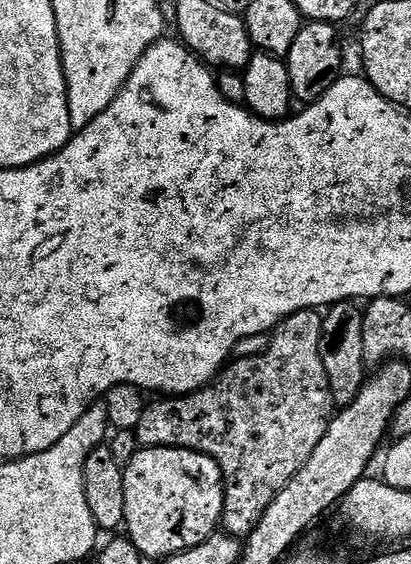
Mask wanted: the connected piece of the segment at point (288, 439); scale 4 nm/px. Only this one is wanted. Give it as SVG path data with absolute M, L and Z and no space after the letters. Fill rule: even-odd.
M317 310L292 312L277 325L271 336L273 341L266 352L258 356L245 356L242 360L234 359L212 384L205 385L190 396L154 399L157 401L146 406L139 419L135 431L144 447L199 446L204 456L210 456L218 464L225 479L221 528L230 536L247 537L251 530L255 530L255 526L259 526L259 518L263 518L271 499L269 476L278 475L275 482L278 489L287 486L287 482L295 478L311 454L315 454L315 448L319 442L323 442L334 418L331 386L327 382L327 370L323 370L323 358L319 354L321 318L322 313ZM280 464L285 464L285 472L281 472Z

